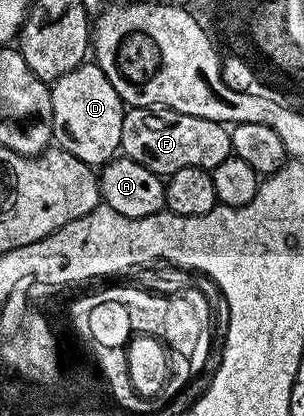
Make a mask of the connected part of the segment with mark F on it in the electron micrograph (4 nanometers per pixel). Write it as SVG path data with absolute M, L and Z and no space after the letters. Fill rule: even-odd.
M130 108L124 118L120 152L132 162L140 162L140 166L163 178L185 168L212 170L232 155L230 128L208 118L180 114L170 108Z

